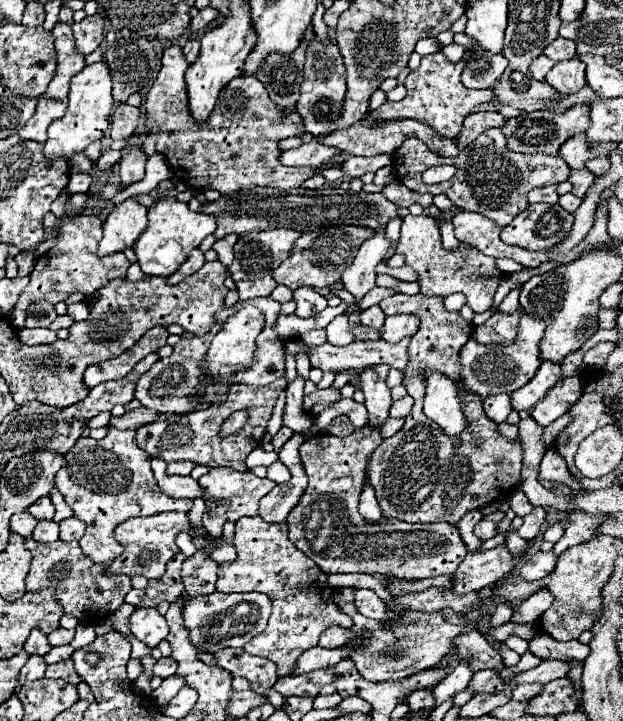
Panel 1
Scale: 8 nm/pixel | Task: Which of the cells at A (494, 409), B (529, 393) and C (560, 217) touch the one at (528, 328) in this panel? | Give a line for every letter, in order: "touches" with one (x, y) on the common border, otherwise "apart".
A: touches (496, 394)
B: touches (529, 379)
C: apart

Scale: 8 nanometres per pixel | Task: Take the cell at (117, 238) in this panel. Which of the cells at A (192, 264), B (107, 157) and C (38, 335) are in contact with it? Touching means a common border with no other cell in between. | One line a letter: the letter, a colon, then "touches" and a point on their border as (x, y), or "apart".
A: apart
B: apart
C: apart

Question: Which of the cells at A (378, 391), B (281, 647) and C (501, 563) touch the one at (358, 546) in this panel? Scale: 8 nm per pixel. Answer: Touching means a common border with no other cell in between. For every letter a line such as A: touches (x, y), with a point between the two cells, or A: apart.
A: touches (372, 428)
B: touches (301, 550)
C: touches (459, 564)

